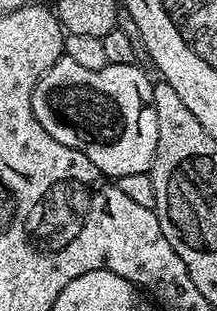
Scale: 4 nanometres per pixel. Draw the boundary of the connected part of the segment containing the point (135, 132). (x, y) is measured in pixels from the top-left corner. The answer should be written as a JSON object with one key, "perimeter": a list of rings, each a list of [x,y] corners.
{"perimeter":[[[62,55],[61,59],[56,60],[39,78],[39,82],[33,91],[33,113],[39,122],[39,126],[43,126],[43,130],[47,130],[47,134],[51,134],[51,138],[55,138],[55,142],[63,142],[63,146],[71,146],[75,150],[87,154],[87,158],[91,158],[91,162],[95,162],[95,166],[99,166],[99,170],[105,176],[116,178],[123,174],[143,174],[152,169],[153,159],[155,158],[155,146],[157,145],[157,123],[155,122],[153,86],[154,81],[152,79],[148,80],[145,77],[144,70],[137,64],[106,64],[105,67],[99,70],[86,70],[85,67],[71,62],[69,56]]]}

